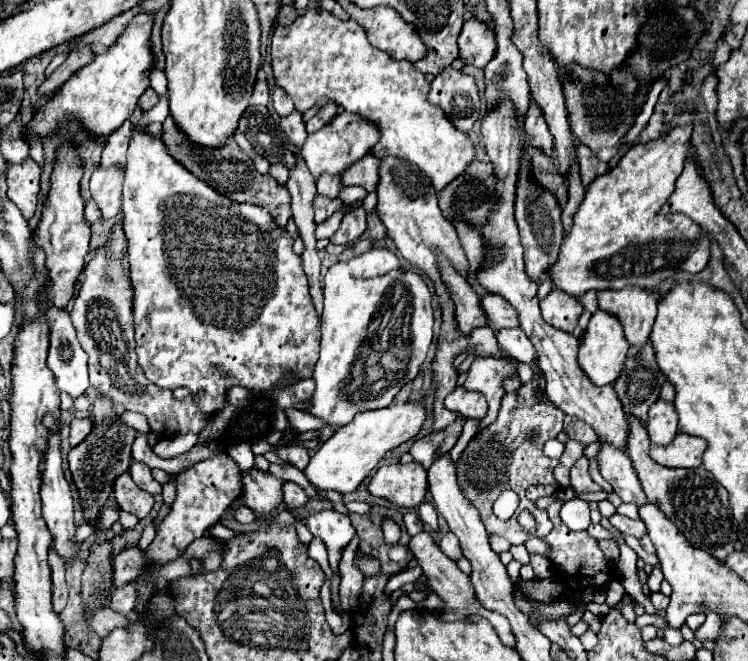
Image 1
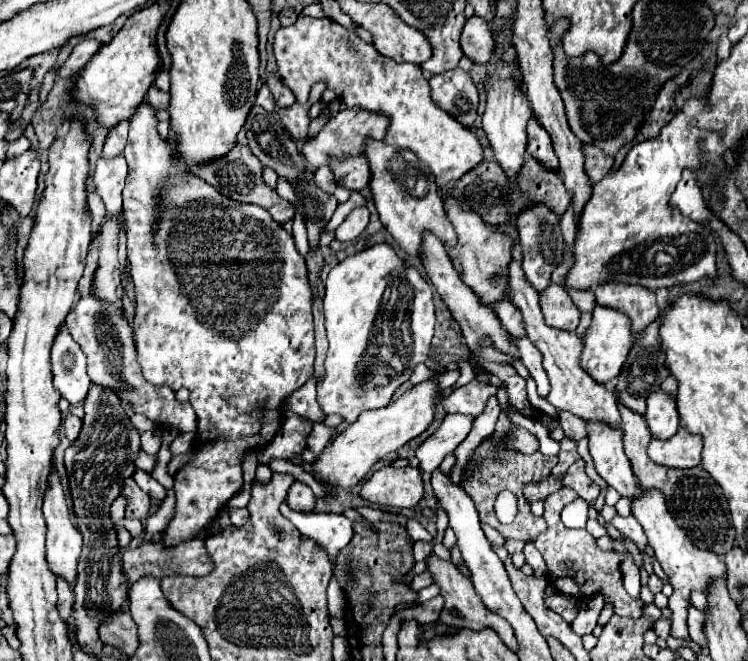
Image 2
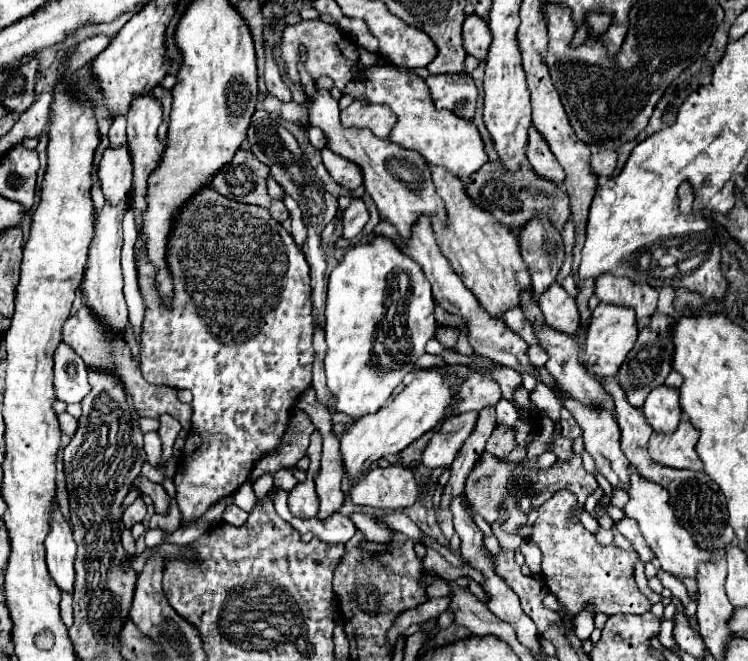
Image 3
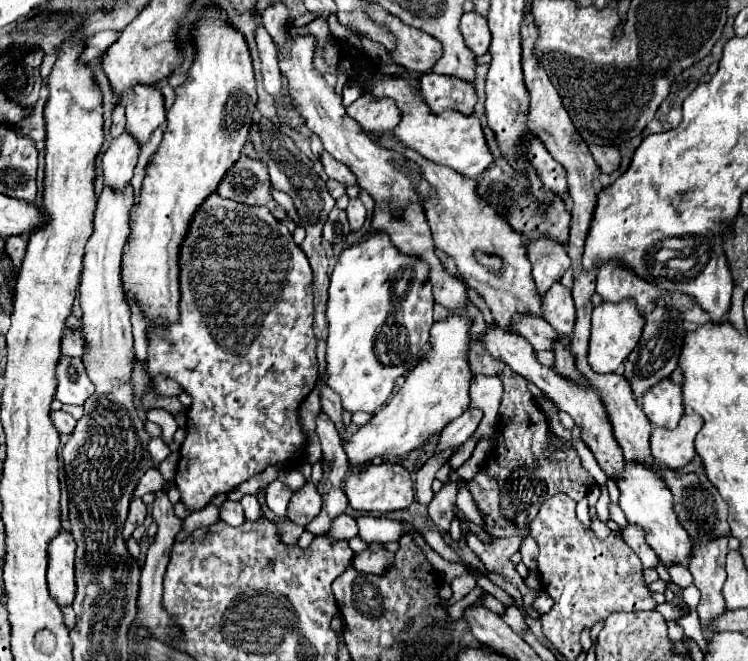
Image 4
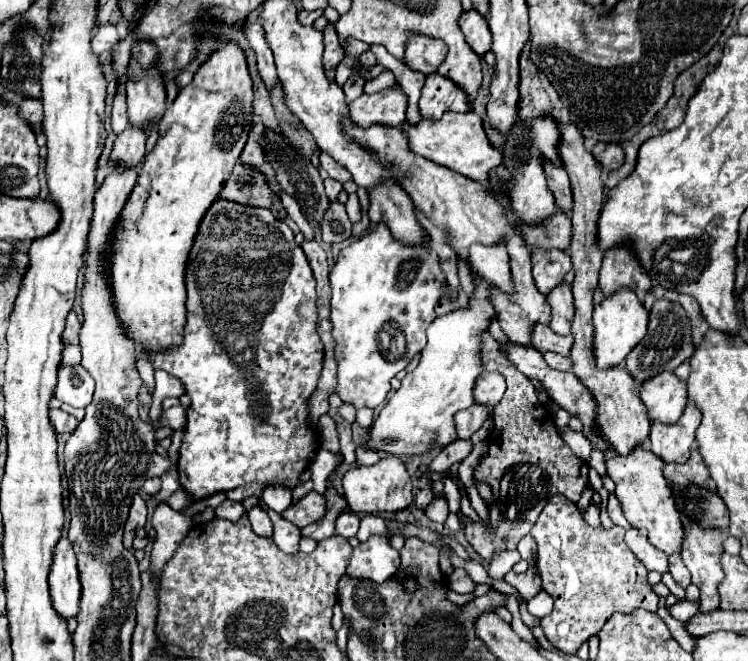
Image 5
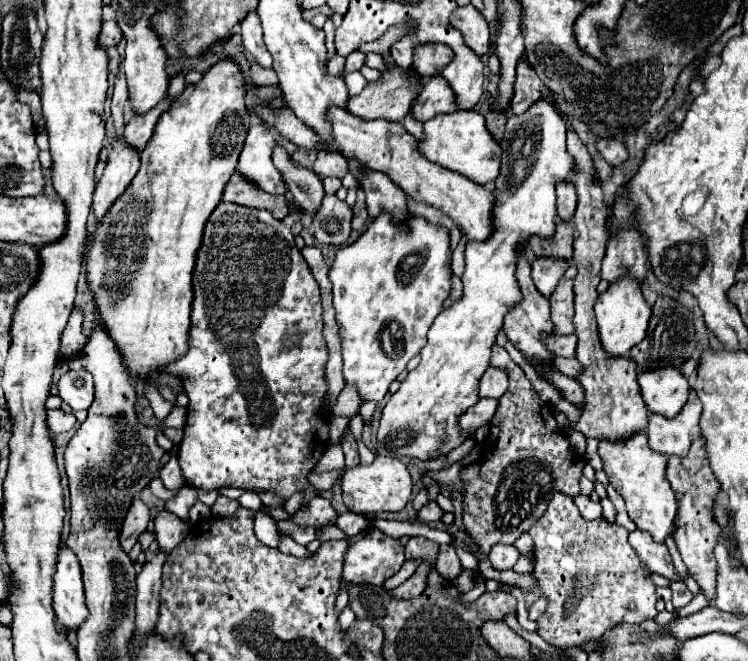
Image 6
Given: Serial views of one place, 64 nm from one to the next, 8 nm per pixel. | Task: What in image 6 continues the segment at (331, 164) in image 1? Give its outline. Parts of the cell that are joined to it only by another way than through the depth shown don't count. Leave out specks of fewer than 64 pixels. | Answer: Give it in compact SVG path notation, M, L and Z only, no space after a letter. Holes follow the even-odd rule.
M388 68L380 80L368 82L366 88L348 100L348 112L362 118L382 118L388 122L402 122L408 114L420 86L414 88L404 70Z

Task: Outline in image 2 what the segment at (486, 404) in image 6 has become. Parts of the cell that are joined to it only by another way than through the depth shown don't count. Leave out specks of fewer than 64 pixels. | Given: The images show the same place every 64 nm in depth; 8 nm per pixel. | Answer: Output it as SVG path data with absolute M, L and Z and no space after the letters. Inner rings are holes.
M446 414L440 428L416 448L420 470L432 474L442 464L444 456L452 454L456 446L468 436L472 428L472 420L474 420L472 416L464 416L464 414Z

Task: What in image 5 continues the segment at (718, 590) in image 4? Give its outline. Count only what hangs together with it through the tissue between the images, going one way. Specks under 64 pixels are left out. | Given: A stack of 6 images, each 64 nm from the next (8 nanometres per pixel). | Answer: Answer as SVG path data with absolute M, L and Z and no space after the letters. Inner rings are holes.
M690 524L690 530L684 536L684 552L682 560L692 574L692 584L696 584L702 592L700 596L700 612L708 614L720 610L720 594L718 586L724 580L722 570L722 554L724 540L730 536L728 530L704 530Z

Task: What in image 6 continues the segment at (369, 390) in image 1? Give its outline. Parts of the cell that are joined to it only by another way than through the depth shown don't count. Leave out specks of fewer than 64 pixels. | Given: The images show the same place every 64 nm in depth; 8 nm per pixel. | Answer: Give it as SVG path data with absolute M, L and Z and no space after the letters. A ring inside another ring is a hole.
M380 214L354 244L338 250L328 276L332 282L338 334L342 340L344 380L358 390L362 402L382 402L388 386L406 370L410 358L424 348L426 332L450 292L448 232L416 216L412 216L404 228L396 228L386 214Z

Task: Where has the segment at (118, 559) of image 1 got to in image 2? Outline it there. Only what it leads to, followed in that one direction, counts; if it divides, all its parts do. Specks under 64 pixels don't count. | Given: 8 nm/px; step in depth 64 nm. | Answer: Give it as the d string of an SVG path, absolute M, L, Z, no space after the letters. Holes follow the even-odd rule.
M196 538L188 544L178 544L176 548L164 548L158 544L140 544L134 550L124 550L122 554L122 572L128 578L128 584L138 582L144 576L152 576L156 580L162 580L166 576L206 576L212 572L214 564L212 558L206 552L204 540Z

